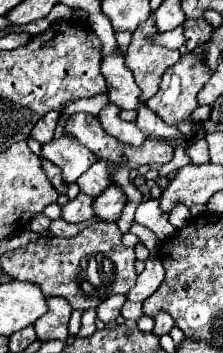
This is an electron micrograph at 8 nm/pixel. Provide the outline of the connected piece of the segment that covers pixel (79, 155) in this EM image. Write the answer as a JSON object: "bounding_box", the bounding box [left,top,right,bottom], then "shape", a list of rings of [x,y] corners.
{"bounding_box":[40,133,98,183],"shape":[[[64,133],[60,139],[44,143],[40,155],[62,169],[62,177],[66,183],[74,183],[92,163],[98,161],[98,157],[90,153],[90,149],[78,145],[78,141],[74,141],[68,133]]]}

